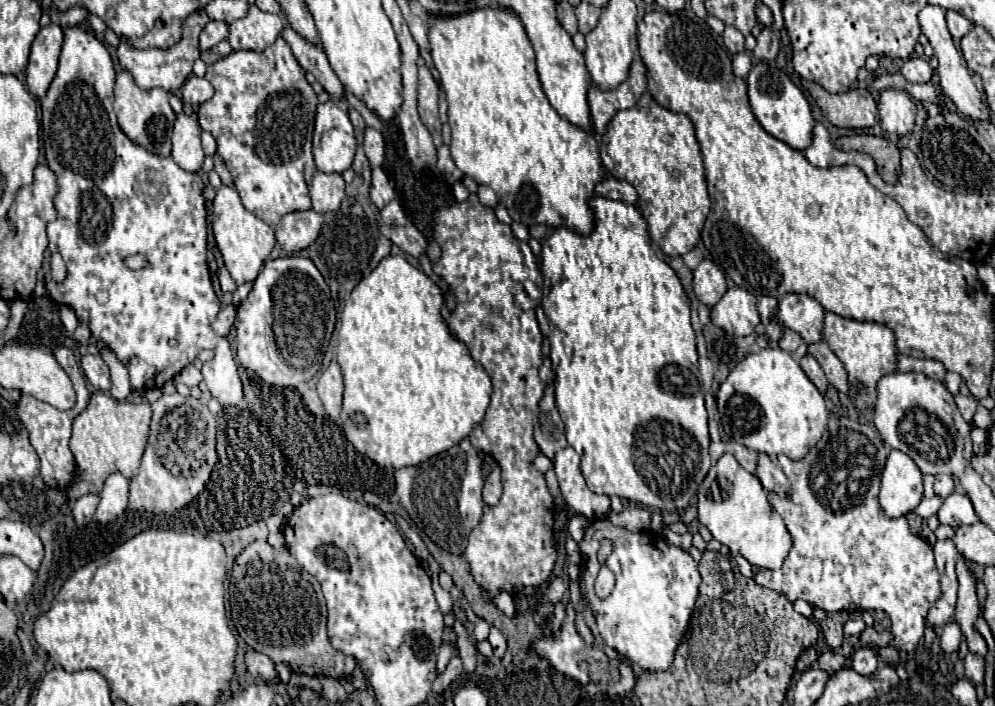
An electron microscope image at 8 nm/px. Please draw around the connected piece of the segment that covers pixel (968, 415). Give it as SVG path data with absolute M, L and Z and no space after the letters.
M955 395L953 401L955 401L955 405L959 407L963 419L965 419L967 423L971 423L971 419L973 419L973 415L975 415L975 409L977 409L977 401L975 401L973 397L965 397L965 395Z

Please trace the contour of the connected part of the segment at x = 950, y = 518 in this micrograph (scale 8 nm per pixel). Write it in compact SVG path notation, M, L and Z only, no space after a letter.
M951 493L943 507L939 509L939 521L945 525L951 525L953 529L961 527L961 525L973 525L979 521L979 517L975 515L973 503L967 495L959 495L959 493Z

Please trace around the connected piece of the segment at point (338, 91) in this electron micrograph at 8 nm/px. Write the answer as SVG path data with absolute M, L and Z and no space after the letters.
M285 27L281 37L289 43L293 55L301 63L301 67L305 71L311 71L317 77L317 81L323 85L323 89L329 93L329 97L335 101L341 101L345 97L345 87L341 85L341 81L329 67L329 61L327 61L327 55L323 53L323 49L307 43L291 27Z

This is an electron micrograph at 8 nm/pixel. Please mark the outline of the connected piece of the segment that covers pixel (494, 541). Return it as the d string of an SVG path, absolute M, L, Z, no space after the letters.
M469 195L467 201L439 209L435 213L433 239L441 245L443 251L441 261L433 265L435 273L449 283L449 287L455 291L457 297L457 306L446 323L452 333L456 333L455 337L471 349L473 359L485 367L485 371L493 381L493 395L491 395L487 415L483 423L475 425L475 429L469 433L469 441L475 449L495 457L495 461L501 467L501 479L503 479L503 495L497 505L483 509L481 523L469 535L465 559L471 565L471 575L487 591L489 599L495 599L495 595L501 589L507 589L509 593L535 593L539 585L549 581L557 559L557 551L553 547L553 531L551 531L553 529L551 493L547 491L545 475L537 471L533 465L533 459L539 451L533 439L533 413L545 389L539 377L539 367L543 363L543 353L541 353L543 337L541 331L537 329L533 309L525 311L525 307L517 309L507 305L501 289L495 287L493 277L521 277L521 275L529 275L529 271L531 275L541 275L539 271L535 271L537 259L527 243L517 241L513 237L509 225L497 221L495 211L491 207L479 203L477 195Z

